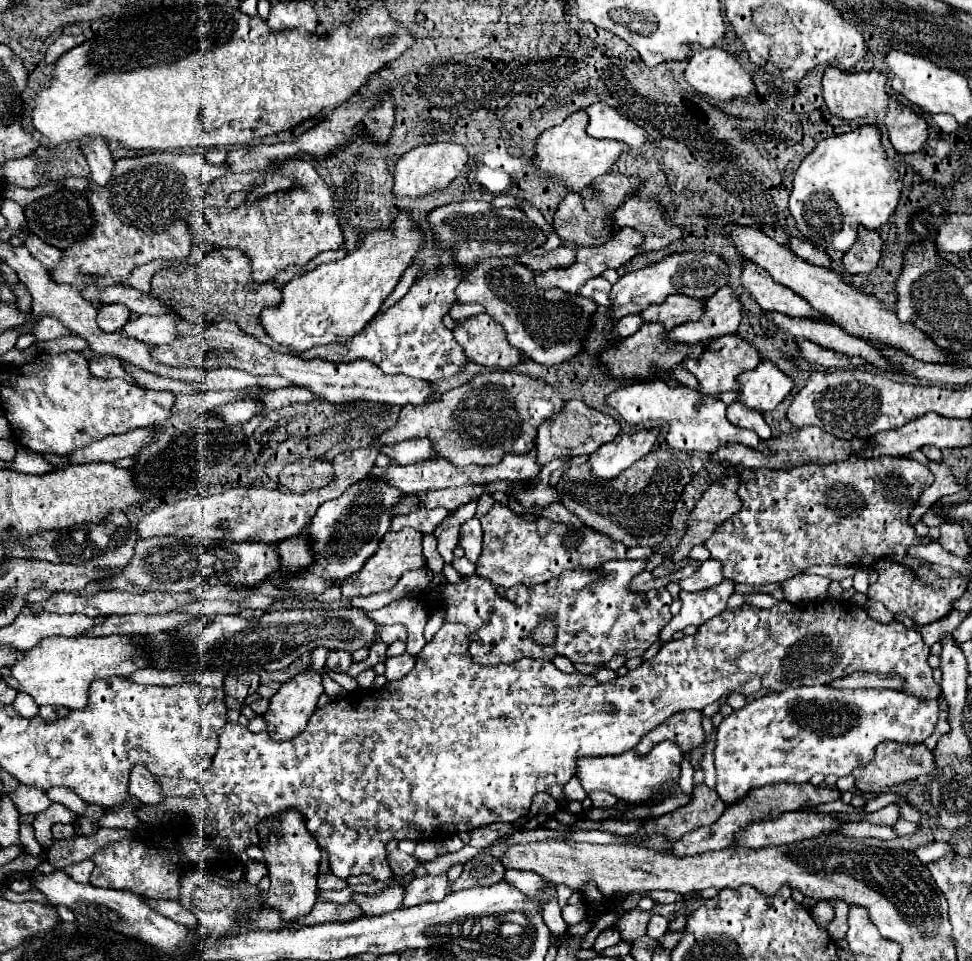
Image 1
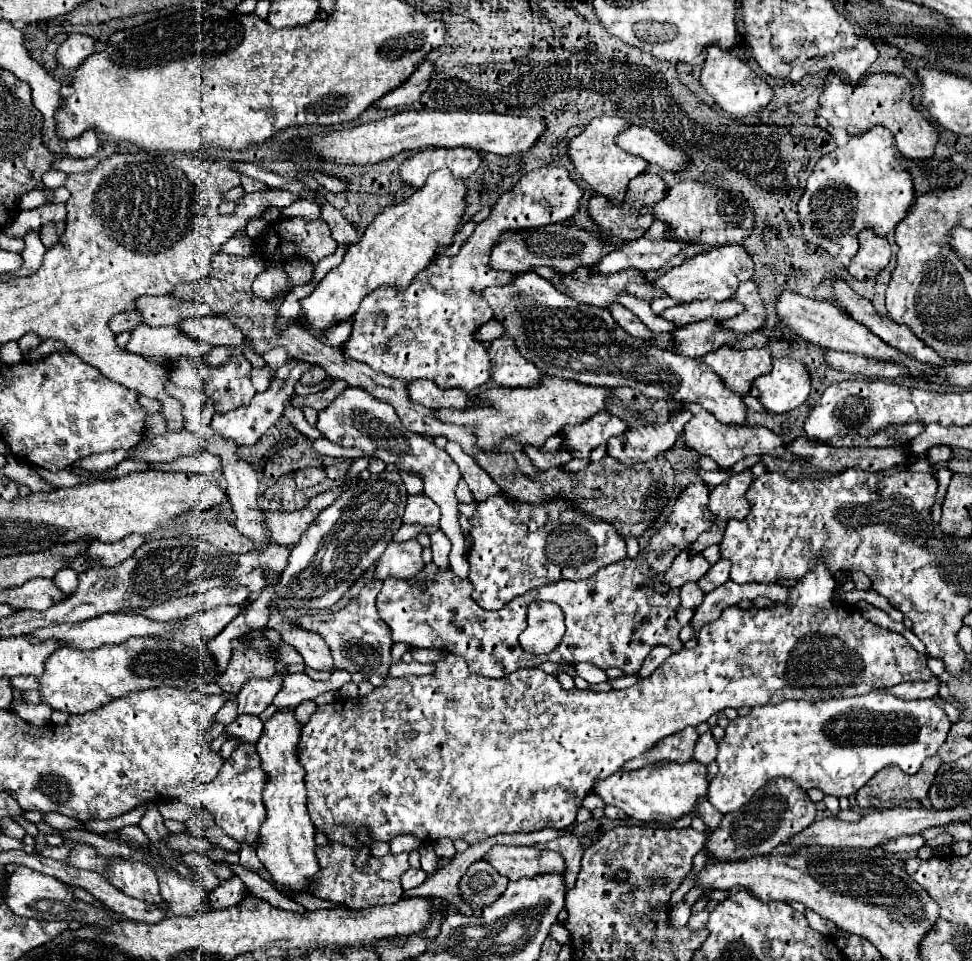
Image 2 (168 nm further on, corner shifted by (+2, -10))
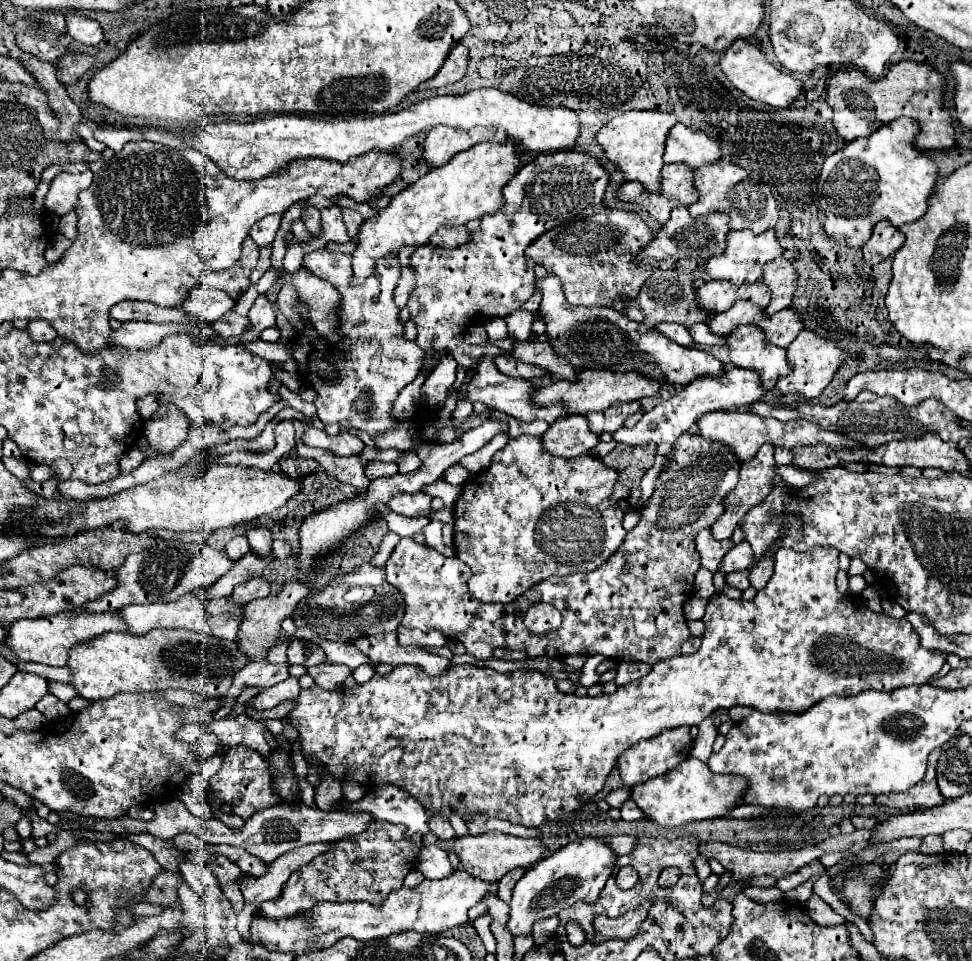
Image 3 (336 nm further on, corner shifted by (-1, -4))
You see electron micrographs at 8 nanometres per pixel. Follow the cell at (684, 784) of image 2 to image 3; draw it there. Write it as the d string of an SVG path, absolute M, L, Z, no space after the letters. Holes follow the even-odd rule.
M690 758L678 764L672 772L634 786L630 798L648 818L658 822L660 826L684 826L698 820L724 818L732 808L744 804L742 798L746 790L748 790L748 780L744 780L742 776L714 774L708 770L706 762L698 758Z

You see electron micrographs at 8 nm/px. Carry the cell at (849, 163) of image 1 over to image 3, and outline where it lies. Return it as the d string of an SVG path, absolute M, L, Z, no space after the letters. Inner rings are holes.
M898 118L888 126L878 128L878 132L868 138L856 138L848 142L842 150L830 154L824 160L820 174L820 222L832 240L860 248L872 236L872 228L880 220L890 220L894 226L902 226L906 222L918 220L926 212L928 198L934 192L938 180L938 166L930 156L924 156L924 152L916 148L918 128L920 124L916 120Z

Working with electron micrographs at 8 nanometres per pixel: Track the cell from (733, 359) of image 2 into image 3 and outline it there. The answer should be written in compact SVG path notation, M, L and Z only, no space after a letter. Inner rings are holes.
M738 326L728 336L728 348L732 364L760 372L766 390L772 390L776 380L786 376L792 368L786 360L786 348L768 344L764 332L752 326Z

